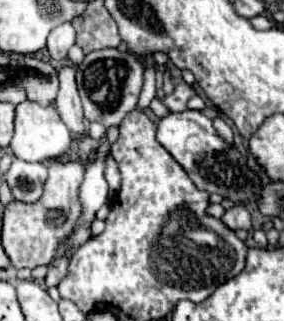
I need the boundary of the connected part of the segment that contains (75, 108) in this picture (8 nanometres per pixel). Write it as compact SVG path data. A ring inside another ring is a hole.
M63 67L59 69L59 95L55 101L55 107L63 119L63 123L67 125L67 129L71 133L75 133L77 139L83 139L81 131L83 131L83 109L81 109L81 99L77 93L77 85L75 85L75 69L73 67Z

